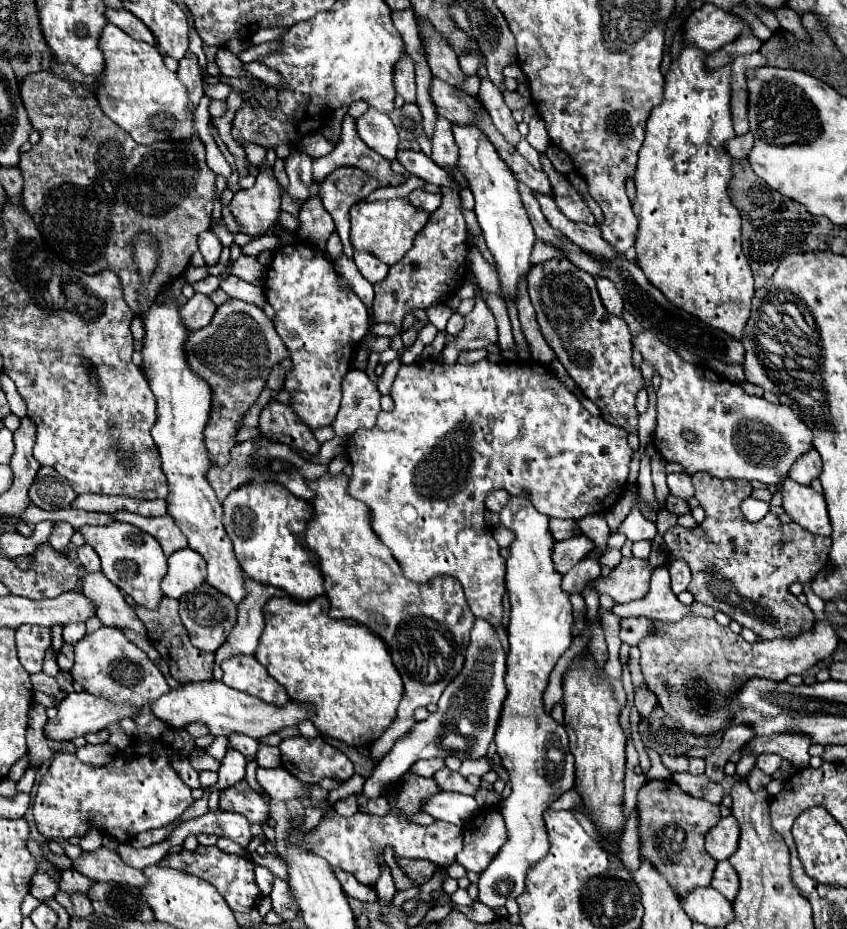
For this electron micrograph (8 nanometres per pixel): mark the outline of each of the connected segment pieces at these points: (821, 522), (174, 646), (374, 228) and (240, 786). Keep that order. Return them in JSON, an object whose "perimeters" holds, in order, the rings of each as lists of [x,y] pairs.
{"perimeters":[[[[785,479],[781,485],[783,509],[803,529],[813,535],[831,535],[831,523],[827,515],[827,503],[823,495],[807,485],[797,485],[793,479]]],[[[163,597],[161,605],[157,611],[147,611],[145,607],[137,607],[135,613],[137,617],[145,623],[147,627],[147,637],[153,643],[153,647],[159,651],[161,657],[165,657],[169,669],[171,669],[171,677],[177,679],[179,683],[199,683],[199,681],[211,681],[213,679],[213,663],[215,663],[215,655],[213,653],[205,653],[199,651],[197,647],[191,645],[189,637],[187,637],[187,629],[181,623],[181,617],[177,613],[179,603],[175,599]]],[[[405,199],[377,201],[377,203],[355,203],[351,207],[351,245],[355,251],[375,255],[385,265],[397,263],[413,245],[415,235],[425,227],[429,213],[413,209]]],[[[239,781],[237,785],[221,791],[219,807],[221,811],[235,811],[245,815],[249,823],[263,823],[269,817],[269,805],[247,785],[247,781]]]]}

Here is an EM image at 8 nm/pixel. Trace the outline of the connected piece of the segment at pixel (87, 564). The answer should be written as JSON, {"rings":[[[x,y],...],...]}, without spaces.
{"rings":[[[83,545],[81,549],[77,549],[77,555],[79,555],[79,561],[81,561],[85,571],[89,571],[89,573],[101,571],[101,561],[99,561],[97,553],[89,545]]]}

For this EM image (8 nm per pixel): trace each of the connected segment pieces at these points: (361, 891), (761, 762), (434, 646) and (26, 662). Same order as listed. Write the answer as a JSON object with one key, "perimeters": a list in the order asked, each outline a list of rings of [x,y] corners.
{"perimeters":[[[[333,867],[333,872],[341,883],[343,890],[349,897],[363,902],[377,901],[377,893],[373,887],[365,886],[359,883],[353,875],[338,867]]],[[[763,753],[763,755],[757,757],[757,767],[759,767],[763,773],[773,775],[773,773],[781,767],[781,761],[783,761],[783,757],[779,757],[779,755],[775,755],[775,753]]],[[[325,473],[323,477],[319,477],[319,481],[309,483],[309,487],[315,491],[315,519],[307,525],[305,543],[321,559],[325,595],[331,601],[329,615],[333,619],[353,619],[355,623],[361,623],[373,633],[377,633],[387,643],[393,657],[393,665],[403,677],[405,695],[399,703],[397,717],[389,725],[389,729],[377,741],[373,741],[373,757],[377,757],[379,761],[391,751],[395,741],[415,725],[413,711],[417,707],[427,707],[429,703],[437,703],[453,675],[461,671],[461,665],[465,661],[465,645],[469,641],[469,629],[473,627],[475,617],[461,593],[461,585],[457,585],[453,577],[435,577],[425,585],[413,585],[411,581],[405,581],[401,567],[397,565],[397,561],[393,561],[389,549],[385,549],[377,541],[373,529],[369,527],[369,509],[365,509],[361,501],[347,495],[347,475],[329,477]]],[[[23,624],[16,629],[15,643],[19,661],[27,673],[39,673],[43,667],[45,651],[51,643],[51,629],[38,625]]]]}

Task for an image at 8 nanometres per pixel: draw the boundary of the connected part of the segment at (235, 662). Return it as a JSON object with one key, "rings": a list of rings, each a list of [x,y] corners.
{"rings":[[[235,655],[221,663],[223,683],[231,689],[249,693],[263,699],[265,703],[283,705],[289,701],[289,695],[283,685],[279,685],[261,663],[251,655]]]}

